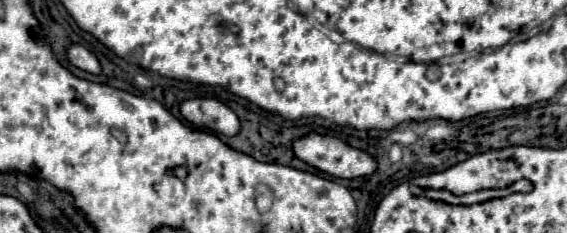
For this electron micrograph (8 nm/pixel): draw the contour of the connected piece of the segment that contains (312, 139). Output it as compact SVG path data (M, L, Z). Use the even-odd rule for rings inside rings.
M315 131L293 141L293 151L301 161L325 171L339 179L357 179L371 175L377 169L377 161L363 149L355 149L339 137L319 135Z

